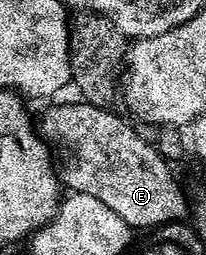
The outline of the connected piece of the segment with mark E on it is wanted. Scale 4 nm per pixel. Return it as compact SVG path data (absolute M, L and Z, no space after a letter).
M78 100L65 102L62 106L53 106L41 118L39 130L46 139L54 138L59 145L65 146L61 150L59 162L59 182L74 194L90 194L95 200L101 200L115 212L115 216L123 216L123 220L130 228L137 226L161 226L164 222L173 222L188 212L185 194L179 183L173 179L169 171L170 163L157 153L157 147L152 141L140 138L123 119L112 114L105 106L95 106L92 102Z

